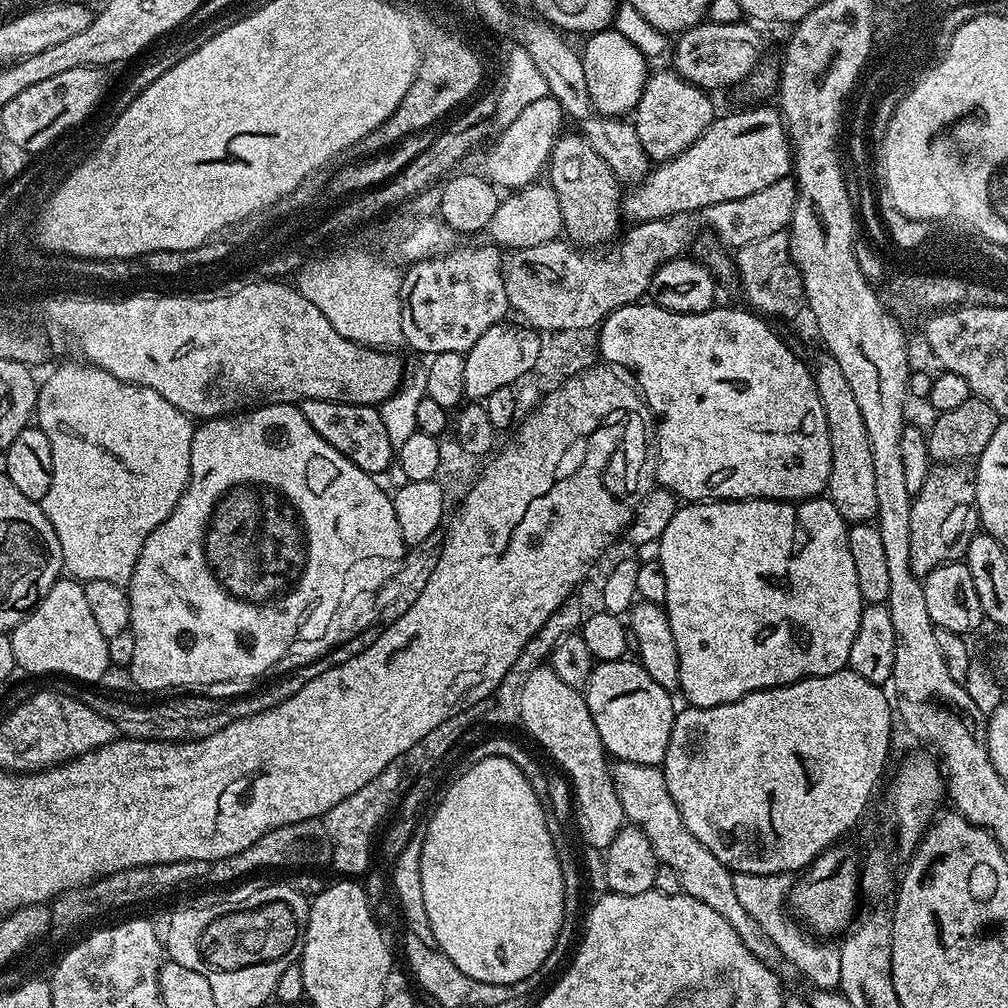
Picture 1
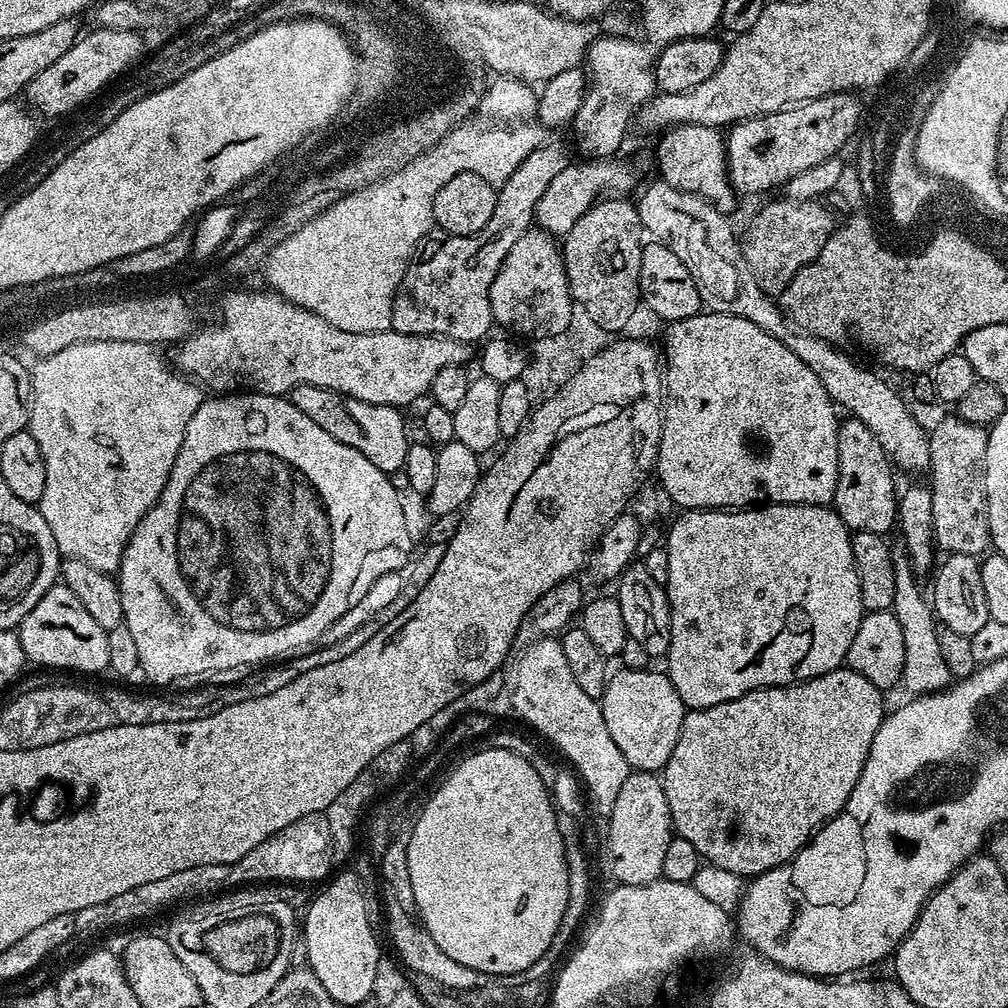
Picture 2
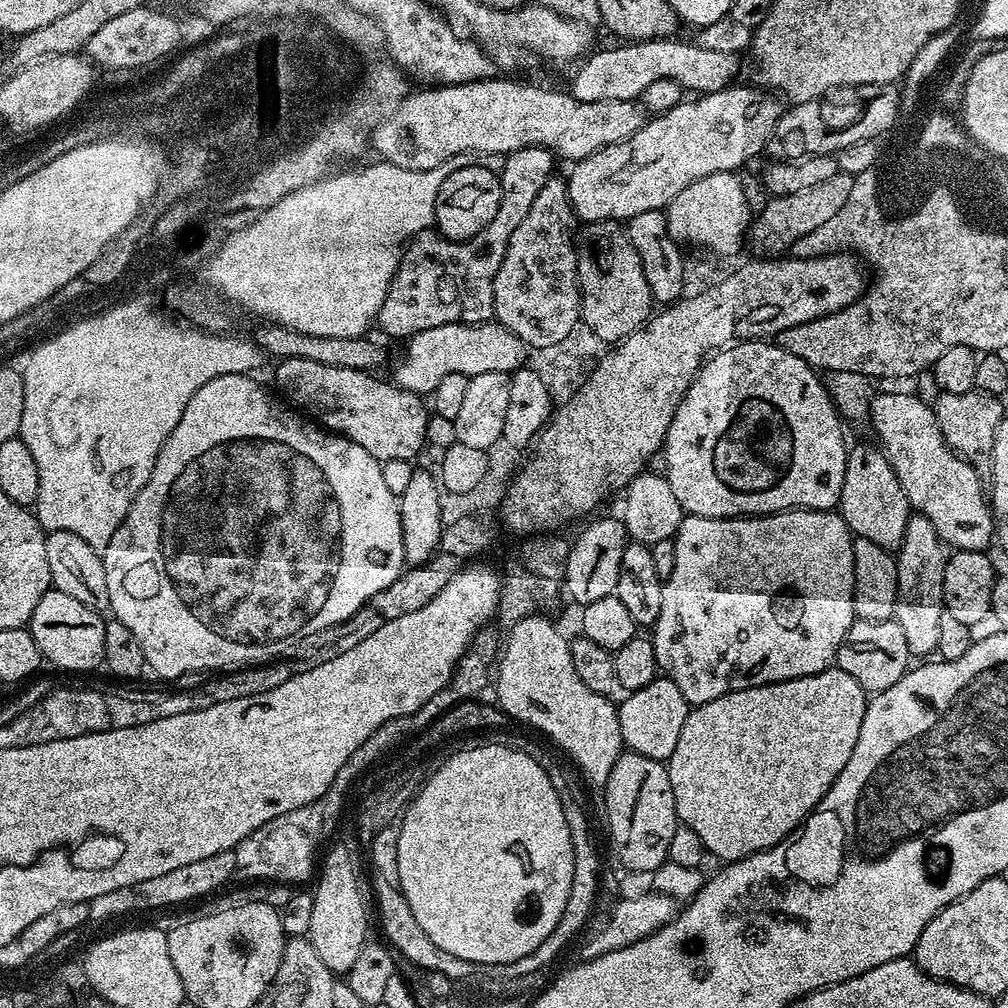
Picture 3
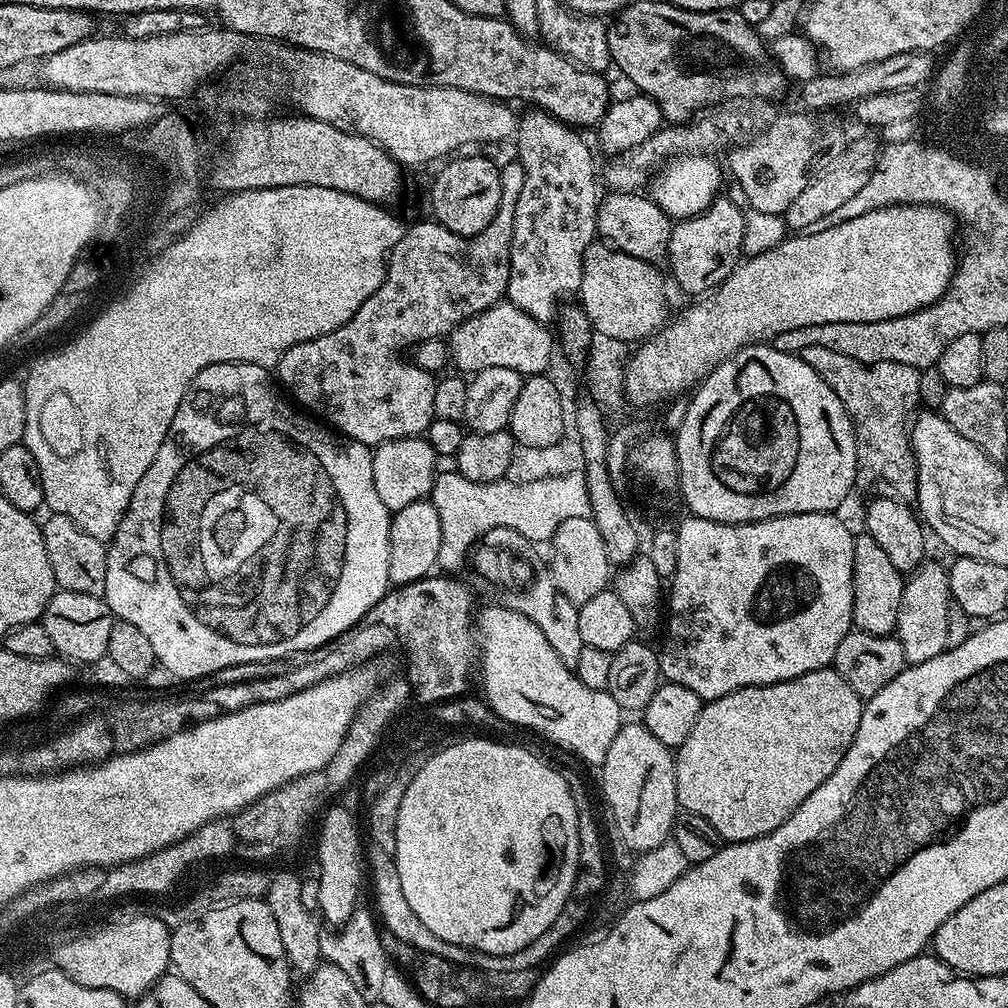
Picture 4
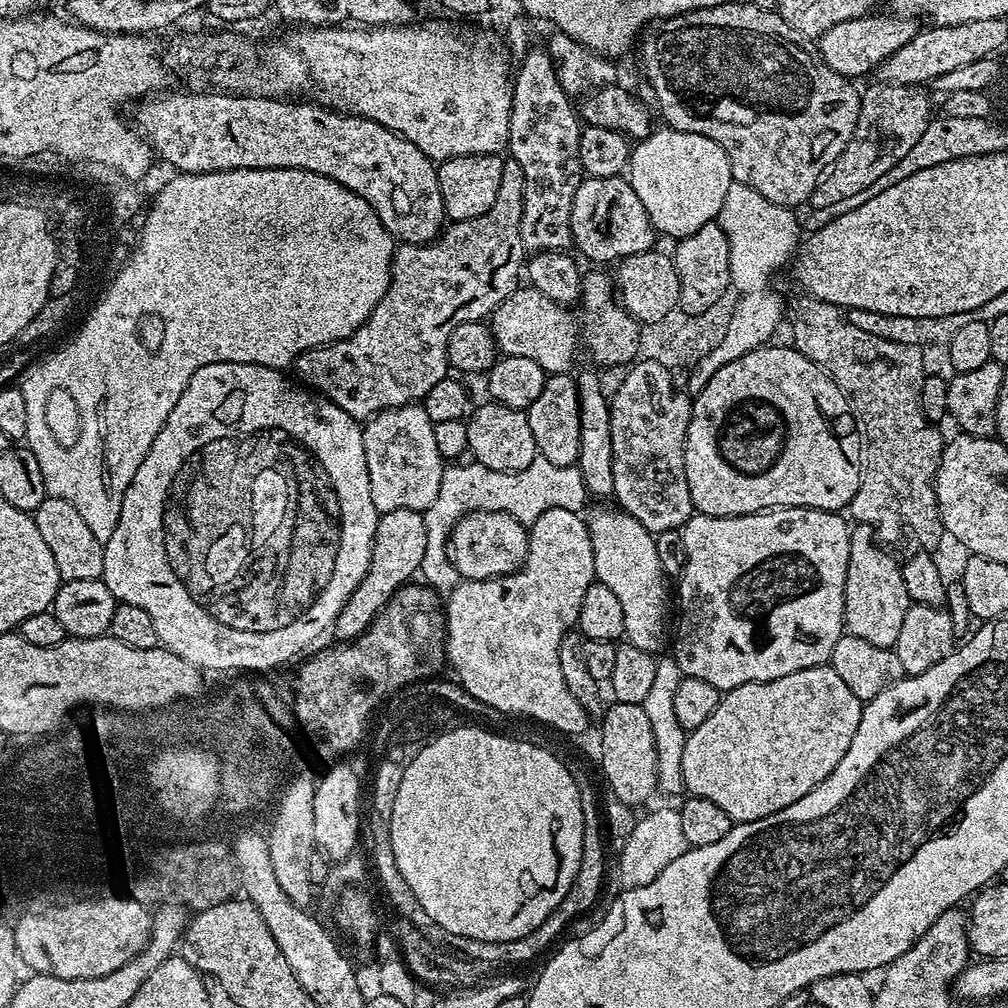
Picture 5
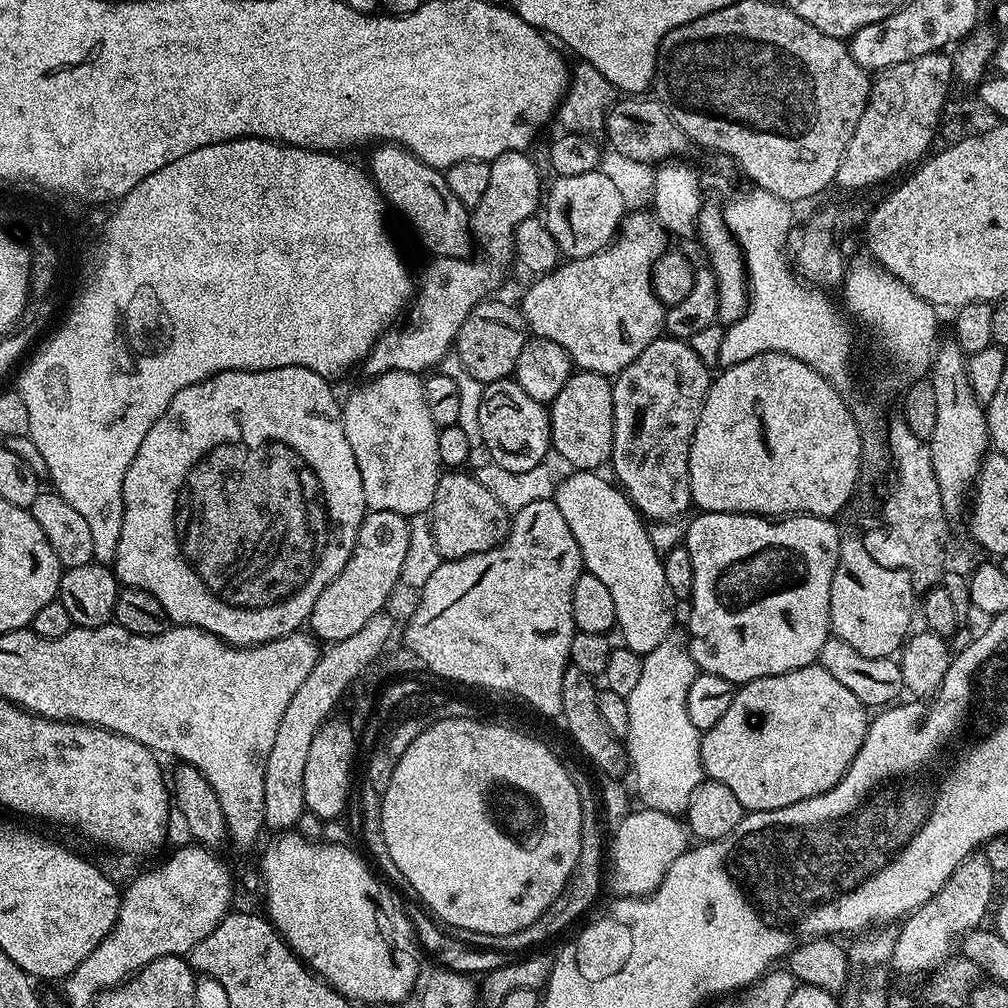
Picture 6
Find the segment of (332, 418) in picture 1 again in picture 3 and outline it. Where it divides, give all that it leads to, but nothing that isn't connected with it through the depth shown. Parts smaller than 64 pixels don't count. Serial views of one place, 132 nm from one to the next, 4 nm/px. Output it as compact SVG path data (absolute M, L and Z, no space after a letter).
M286 358L277 365L276 384L284 391L283 399L289 405L307 414L327 431L362 446L362 450L375 460L412 462L426 448L424 435L430 412L417 393L400 388L387 379L379 380L376 377L379 375L372 372L322 366L310 362L310 358Z

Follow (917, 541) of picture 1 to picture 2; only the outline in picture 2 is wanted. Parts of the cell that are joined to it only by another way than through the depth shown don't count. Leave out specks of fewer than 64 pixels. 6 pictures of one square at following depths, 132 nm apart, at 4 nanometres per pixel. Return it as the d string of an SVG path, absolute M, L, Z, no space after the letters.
M955 414L945 415L944 420L928 432L930 462L926 469L934 502L934 534L936 547L944 554L966 554L977 558L989 551L992 535L988 521L988 503L984 493L984 463L988 445L988 428L983 424L966 422Z

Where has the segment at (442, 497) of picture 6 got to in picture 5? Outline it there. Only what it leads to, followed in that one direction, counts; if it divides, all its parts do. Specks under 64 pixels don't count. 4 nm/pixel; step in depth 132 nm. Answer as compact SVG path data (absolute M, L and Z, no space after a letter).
M498 510L467 512L453 527L448 539L448 557L465 580L509 576L528 558L528 528L510 514Z

